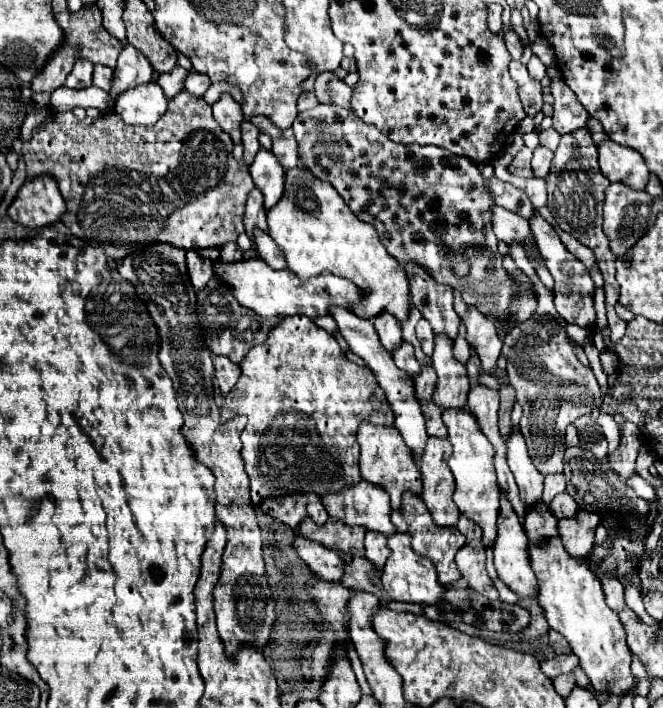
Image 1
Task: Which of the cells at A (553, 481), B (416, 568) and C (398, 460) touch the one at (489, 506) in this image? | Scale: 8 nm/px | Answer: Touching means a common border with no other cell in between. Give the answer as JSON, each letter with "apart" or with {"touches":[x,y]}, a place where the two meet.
{"A":"apart","B":"apart","C":"apart"}

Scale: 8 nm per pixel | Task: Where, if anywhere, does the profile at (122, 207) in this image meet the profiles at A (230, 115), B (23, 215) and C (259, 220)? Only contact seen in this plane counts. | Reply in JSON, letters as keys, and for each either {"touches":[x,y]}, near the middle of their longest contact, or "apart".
{"A":{"touches":[221,126]},"B":{"touches":[58,188]},"C":{"touches":[244,209]}}

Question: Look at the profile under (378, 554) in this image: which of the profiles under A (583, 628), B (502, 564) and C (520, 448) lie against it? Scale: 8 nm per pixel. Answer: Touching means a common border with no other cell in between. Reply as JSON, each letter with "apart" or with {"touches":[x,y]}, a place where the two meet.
{"A":"apart","B":"apart","C":"apart"}

